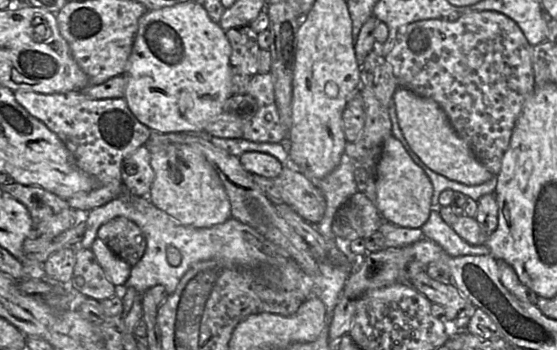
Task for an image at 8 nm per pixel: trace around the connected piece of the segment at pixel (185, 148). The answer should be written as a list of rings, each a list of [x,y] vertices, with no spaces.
[[[164,144],[150,151],[154,172],[148,199],[176,222],[194,228],[209,228],[231,218],[231,205],[222,181],[205,156],[186,144]]]

